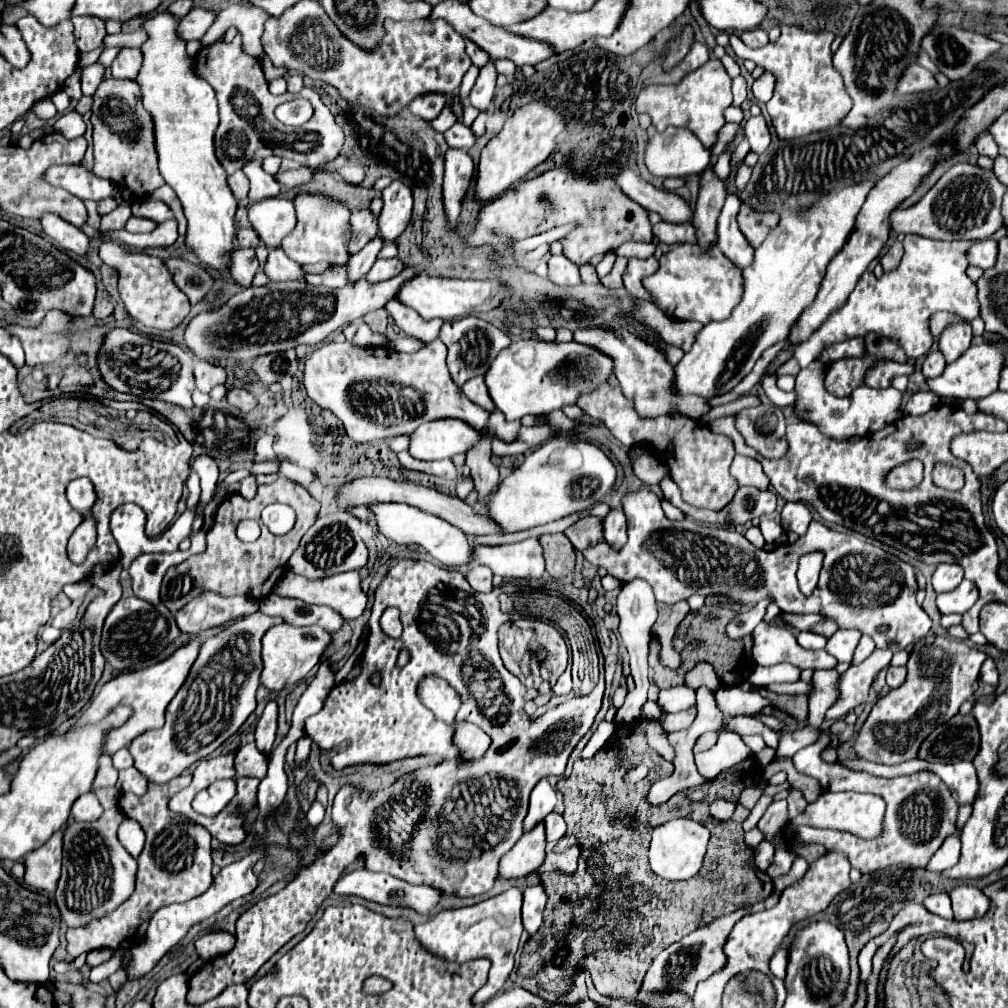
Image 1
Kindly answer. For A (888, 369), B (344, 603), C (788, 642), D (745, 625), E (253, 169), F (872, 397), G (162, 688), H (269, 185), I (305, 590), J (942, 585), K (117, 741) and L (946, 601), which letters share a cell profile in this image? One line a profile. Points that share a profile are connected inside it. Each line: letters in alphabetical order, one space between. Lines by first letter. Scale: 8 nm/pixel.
A
B I
C
D
E H
F
G K
J
L

